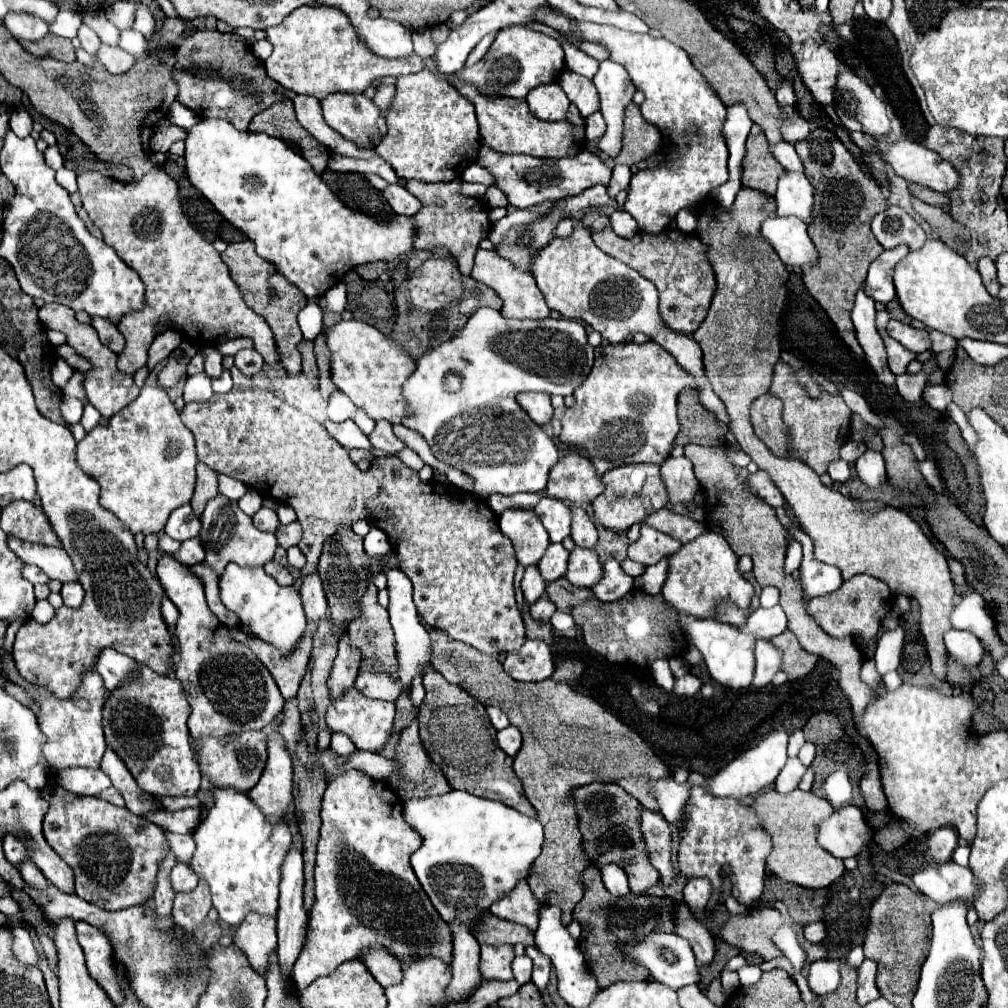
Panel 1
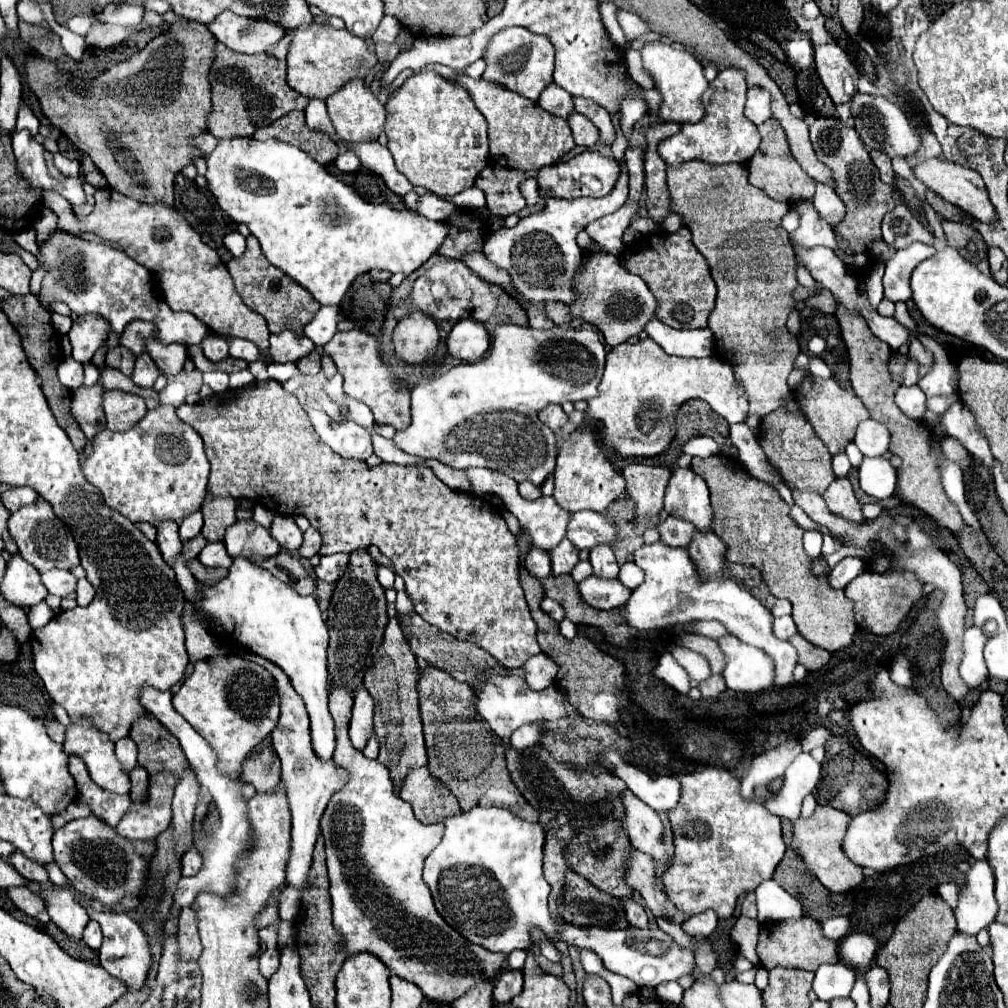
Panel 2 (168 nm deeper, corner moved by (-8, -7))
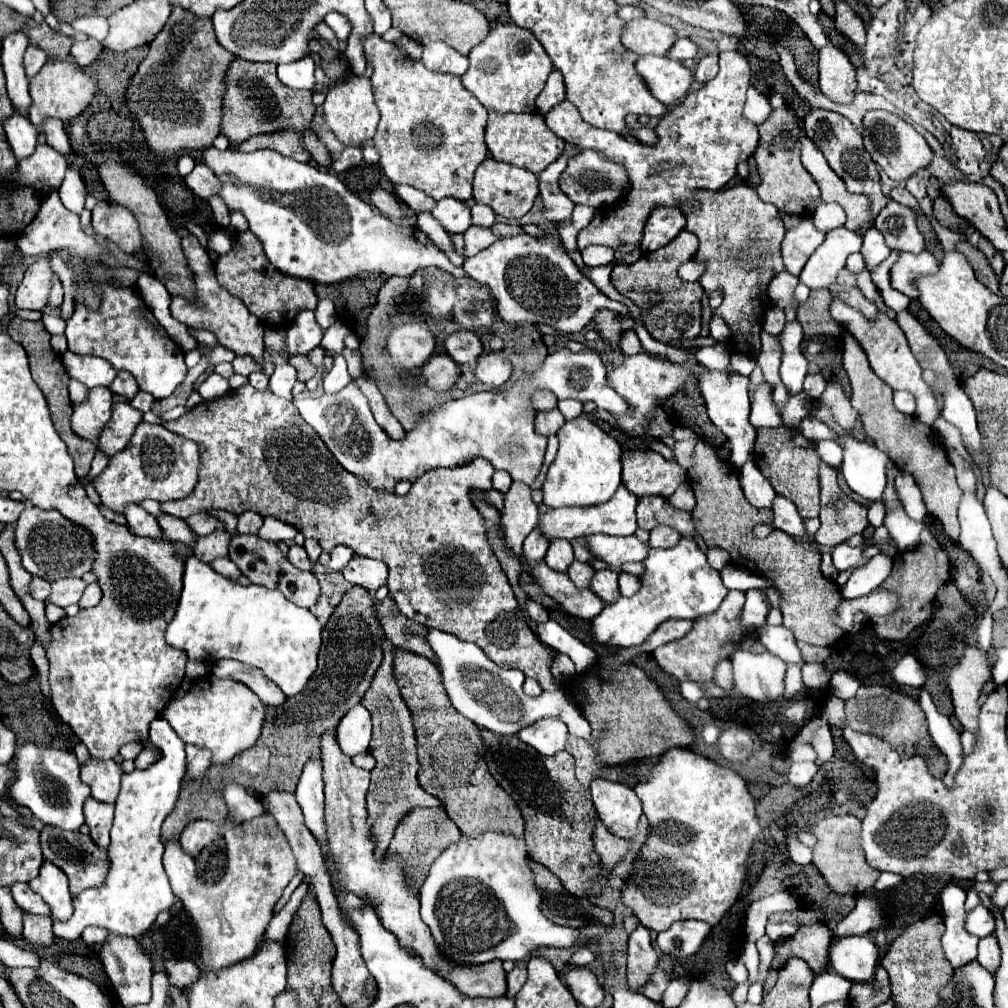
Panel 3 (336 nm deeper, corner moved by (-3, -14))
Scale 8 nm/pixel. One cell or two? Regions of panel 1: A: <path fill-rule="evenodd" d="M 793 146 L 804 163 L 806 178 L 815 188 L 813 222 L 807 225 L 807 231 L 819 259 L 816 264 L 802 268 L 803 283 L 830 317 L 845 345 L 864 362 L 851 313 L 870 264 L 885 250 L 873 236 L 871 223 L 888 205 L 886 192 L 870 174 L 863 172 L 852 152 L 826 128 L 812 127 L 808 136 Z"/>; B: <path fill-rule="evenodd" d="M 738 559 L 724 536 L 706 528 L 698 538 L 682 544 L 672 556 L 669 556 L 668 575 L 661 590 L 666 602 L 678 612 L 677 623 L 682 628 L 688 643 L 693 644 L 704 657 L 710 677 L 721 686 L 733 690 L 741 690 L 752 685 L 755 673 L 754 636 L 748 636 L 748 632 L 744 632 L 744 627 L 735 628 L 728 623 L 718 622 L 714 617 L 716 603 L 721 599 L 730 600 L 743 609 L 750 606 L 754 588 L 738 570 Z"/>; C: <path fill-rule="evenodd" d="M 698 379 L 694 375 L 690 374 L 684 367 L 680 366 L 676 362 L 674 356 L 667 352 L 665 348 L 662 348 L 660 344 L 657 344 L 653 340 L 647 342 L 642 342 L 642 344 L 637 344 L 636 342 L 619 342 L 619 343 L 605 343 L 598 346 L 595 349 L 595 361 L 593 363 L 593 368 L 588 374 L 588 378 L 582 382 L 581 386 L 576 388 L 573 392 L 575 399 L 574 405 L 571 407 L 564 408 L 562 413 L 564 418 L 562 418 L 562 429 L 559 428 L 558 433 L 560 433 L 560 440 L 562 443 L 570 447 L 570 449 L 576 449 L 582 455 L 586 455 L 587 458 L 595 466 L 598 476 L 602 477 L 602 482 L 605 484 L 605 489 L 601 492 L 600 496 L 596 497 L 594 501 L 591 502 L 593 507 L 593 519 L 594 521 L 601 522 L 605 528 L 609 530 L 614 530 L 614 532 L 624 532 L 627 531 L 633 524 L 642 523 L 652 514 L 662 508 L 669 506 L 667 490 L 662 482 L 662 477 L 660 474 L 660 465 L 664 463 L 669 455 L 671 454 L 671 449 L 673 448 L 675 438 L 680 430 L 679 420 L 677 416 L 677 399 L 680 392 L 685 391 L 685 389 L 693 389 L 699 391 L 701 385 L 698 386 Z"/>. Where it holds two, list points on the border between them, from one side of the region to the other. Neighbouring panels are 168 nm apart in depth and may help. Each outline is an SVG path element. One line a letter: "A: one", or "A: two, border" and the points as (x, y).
A: one
B: two, border (678, 613), (690, 613), (698, 618), (708, 616), (713, 618)
C: two, border (659, 465), (648, 462), (627, 463), (611, 467), (602, 476)

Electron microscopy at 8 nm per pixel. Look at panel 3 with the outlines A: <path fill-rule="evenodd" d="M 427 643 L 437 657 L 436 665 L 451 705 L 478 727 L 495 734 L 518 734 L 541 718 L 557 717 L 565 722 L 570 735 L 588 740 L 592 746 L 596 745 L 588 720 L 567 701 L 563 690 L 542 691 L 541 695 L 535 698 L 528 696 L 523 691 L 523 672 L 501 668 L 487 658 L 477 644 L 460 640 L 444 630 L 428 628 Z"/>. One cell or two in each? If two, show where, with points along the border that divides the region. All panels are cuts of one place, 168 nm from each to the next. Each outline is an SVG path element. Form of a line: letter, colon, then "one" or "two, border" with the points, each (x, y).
A: one

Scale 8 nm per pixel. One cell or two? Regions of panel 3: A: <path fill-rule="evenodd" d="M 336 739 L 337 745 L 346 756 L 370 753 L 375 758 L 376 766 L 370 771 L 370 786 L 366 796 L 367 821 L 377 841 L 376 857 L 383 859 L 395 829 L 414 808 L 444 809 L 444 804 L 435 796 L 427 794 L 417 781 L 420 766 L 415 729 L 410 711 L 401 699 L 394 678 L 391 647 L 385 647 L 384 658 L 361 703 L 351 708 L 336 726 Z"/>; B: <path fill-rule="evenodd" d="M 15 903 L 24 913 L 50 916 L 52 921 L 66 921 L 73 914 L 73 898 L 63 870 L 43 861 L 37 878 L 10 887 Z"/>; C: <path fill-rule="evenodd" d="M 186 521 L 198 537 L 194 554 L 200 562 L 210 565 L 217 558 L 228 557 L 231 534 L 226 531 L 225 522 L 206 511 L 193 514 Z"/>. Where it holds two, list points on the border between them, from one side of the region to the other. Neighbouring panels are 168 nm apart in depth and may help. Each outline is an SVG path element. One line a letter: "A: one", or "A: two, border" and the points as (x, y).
A: two, border (359, 703), (367, 710), (371, 718), (371, 738), (367, 749), (368, 752)
B: two, border (28, 883), (48, 905), (51, 916)
C: two, border (225, 531), (217, 529), (198, 537)

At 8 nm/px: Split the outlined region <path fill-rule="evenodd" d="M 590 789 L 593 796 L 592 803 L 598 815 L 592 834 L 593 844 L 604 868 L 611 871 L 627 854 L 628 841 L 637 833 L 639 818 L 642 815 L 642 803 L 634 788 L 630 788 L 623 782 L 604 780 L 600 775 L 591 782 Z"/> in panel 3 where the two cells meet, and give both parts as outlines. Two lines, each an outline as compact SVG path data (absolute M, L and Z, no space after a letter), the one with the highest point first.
M599 775L590 789L598 819L611 835L627 841L633 839L642 815L642 803L634 788L623 782L604 780Z
M596 819L592 840L596 854L600 856L604 868L609 871L615 868L615 865L622 860L629 849L628 841L611 835L601 819Z

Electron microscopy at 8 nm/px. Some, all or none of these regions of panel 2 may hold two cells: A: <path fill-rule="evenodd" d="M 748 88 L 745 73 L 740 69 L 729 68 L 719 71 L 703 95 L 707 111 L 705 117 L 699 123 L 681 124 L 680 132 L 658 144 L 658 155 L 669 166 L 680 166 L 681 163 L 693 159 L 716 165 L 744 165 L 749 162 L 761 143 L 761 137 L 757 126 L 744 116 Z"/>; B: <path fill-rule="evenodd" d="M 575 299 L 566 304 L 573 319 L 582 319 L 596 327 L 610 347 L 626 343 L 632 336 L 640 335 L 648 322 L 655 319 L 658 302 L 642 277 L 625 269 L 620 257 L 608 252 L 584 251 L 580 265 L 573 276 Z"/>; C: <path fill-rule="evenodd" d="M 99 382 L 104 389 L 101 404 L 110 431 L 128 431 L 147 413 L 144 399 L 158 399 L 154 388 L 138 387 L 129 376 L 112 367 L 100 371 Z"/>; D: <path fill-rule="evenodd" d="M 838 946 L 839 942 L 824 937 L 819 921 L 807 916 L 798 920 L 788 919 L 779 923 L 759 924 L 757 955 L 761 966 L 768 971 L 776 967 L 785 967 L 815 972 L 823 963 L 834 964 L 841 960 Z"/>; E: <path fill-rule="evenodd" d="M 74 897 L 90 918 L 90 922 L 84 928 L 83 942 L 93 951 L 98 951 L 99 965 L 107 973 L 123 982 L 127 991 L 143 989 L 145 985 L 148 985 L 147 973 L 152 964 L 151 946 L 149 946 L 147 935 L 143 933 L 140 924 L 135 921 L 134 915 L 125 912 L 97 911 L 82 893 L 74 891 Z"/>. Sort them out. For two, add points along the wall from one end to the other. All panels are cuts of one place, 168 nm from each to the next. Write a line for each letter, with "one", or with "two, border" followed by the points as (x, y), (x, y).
A: one
B: one
C: two, border (104, 390), (121, 389), (140, 394), (144, 398)
D: one
E: two, border (90, 920), (95, 920), (100, 927), (102, 941), (99, 950)

